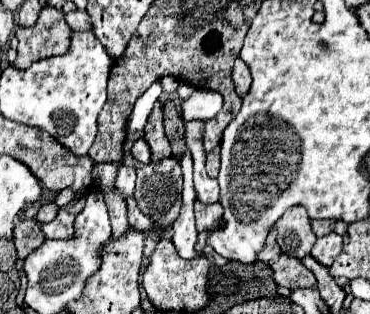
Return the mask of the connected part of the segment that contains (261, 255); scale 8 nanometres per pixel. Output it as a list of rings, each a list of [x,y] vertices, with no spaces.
[[[271,229],[269,235],[267,235],[267,241],[265,241],[265,245],[263,245],[263,249],[257,253],[257,259],[259,259],[259,261],[263,261],[263,263],[273,263],[273,261],[281,255],[281,251],[279,251],[279,247],[277,247],[277,241],[275,241],[275,235],[277,235],[277,231]]]

